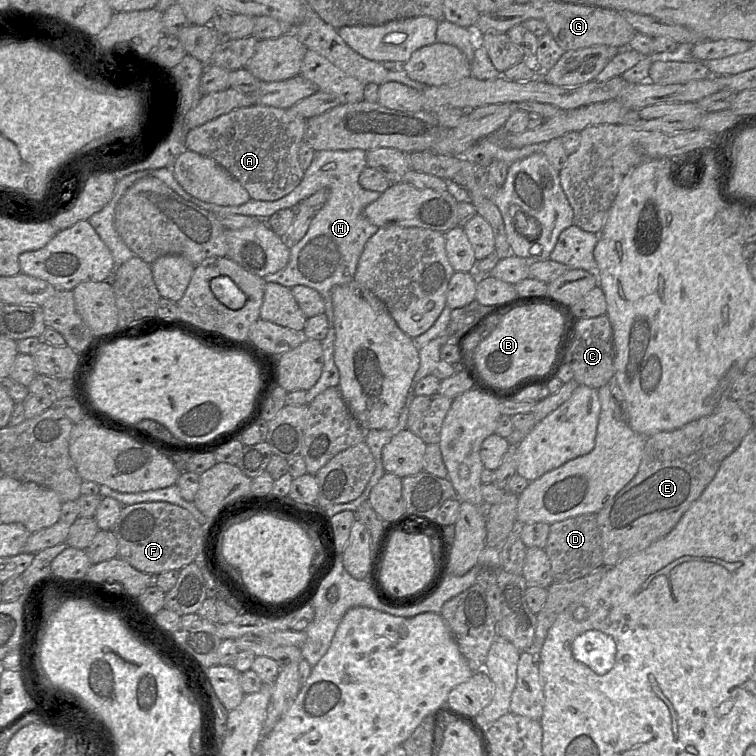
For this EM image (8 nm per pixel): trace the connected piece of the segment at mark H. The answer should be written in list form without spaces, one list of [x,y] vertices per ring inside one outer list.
[[[361,149],[316,151],[312,163],[304,172],[300,184],[288,195],[275,201],[250,199],[247,203],[240,206],[220,206],[204,202],[192,196],[175,179],[172,166],[155,170],[143,170],[127,175],[117,182],[110,202],[88,219],[88,222],[95,229],[99,237],[110,249],[114,259],[114,266],[105,281],[113,285],[120,266],[135,256],[134,252],[123,242],[115,229],[115,208],[127,189],[141,178],[155,177],[185,200],[215,215],[245,215],[258,219],[268,219],[281,209],[295,209],[299,203],[320,189],[328,189],[328,200],[323,208],[314,214],[306,235],[299,242],[290,244],[288,264],[282,270],[263,277],[265,283],[277,283],[290,289],[297,285],[313,288],[320,293],[324,300],[324,314],[328,320],[329,330],[326,337],[321,341],[323,349],[323,369],[321,376],[306,394],[306,403],[309,404],[318,394],[329,387],[338,386],[340,382],[339,370],[334,361],[335,328],[331,290],[335,286],[343,285],[353,280],[366,242],[379,229],[377,226],[371,224],[364,215],[364,209],[382,194],[366,190],[360,186],[359,176],[365,167],[367,167],[366,152]]]

